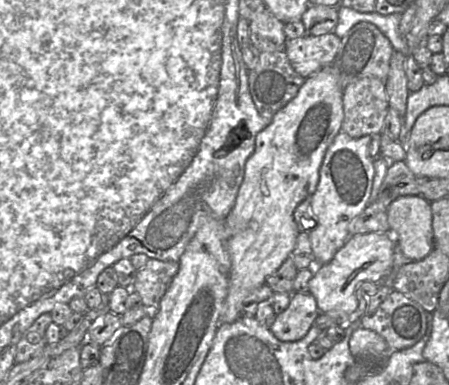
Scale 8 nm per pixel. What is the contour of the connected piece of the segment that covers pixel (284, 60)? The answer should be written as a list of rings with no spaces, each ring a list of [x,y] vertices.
[[[284,50],[260,52],[257,65],[248,71],[249,92],[260,116],[271,122],[305,79],[294,70]]]

